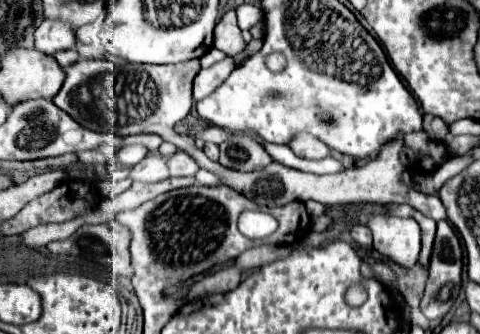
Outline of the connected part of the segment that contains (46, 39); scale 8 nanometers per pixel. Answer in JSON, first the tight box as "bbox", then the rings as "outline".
{"bbox":[34,19,76,55],"outline":[[[46,19],[34,33],[36,49],[54,55],[62,49],[72,49],[76,45],[76,27],[60,19]]]}

